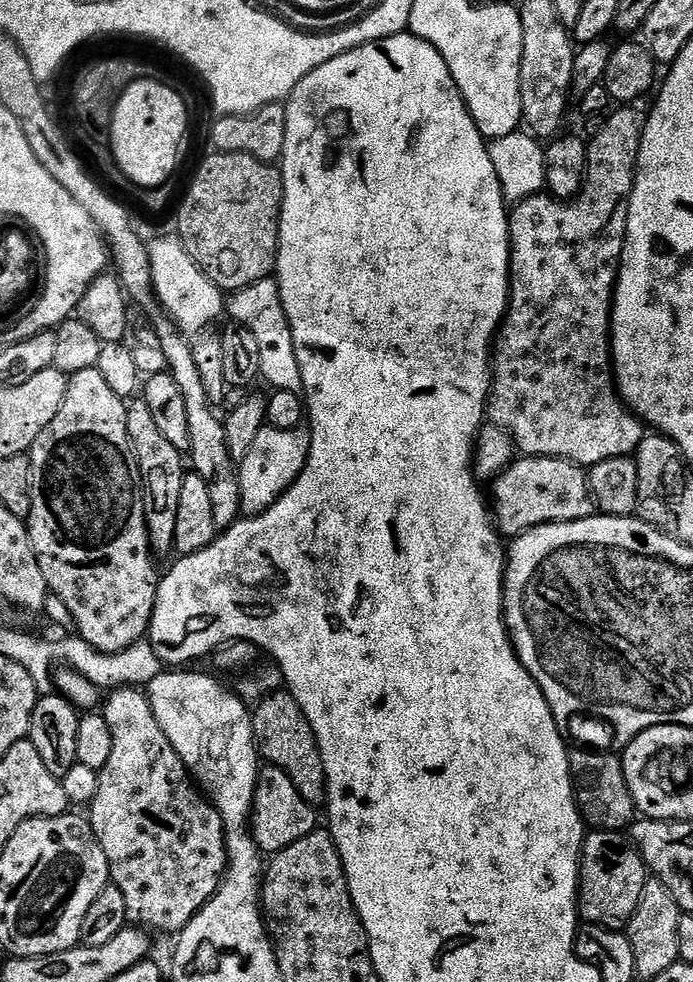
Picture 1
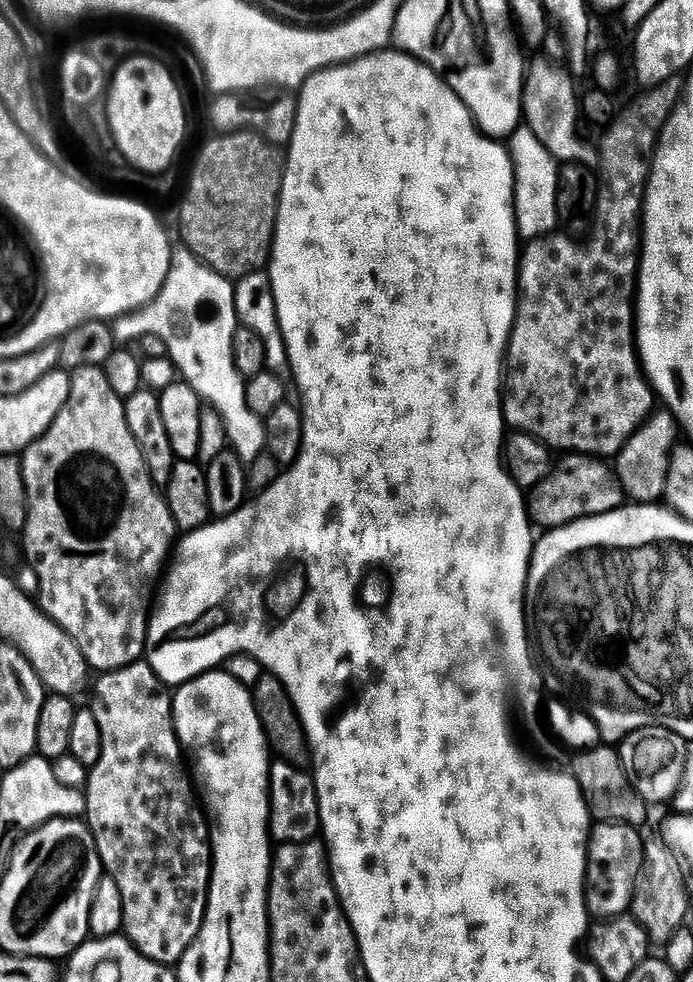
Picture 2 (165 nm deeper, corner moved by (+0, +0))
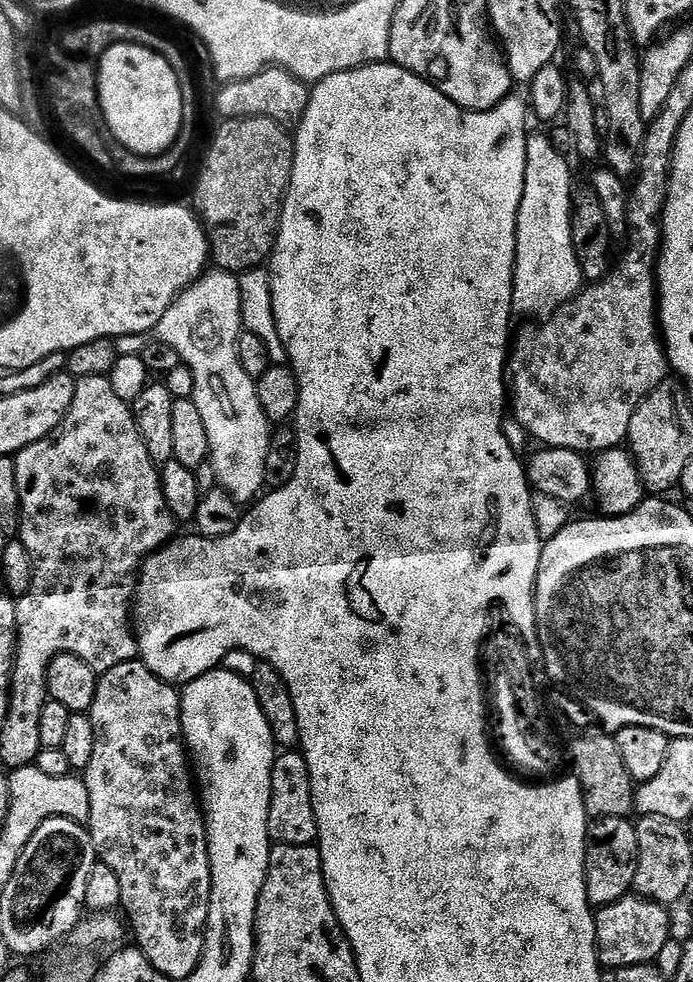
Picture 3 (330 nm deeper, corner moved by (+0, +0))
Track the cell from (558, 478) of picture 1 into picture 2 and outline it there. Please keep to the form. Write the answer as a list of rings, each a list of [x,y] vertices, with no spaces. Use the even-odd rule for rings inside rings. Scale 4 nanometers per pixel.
[[[568,454],[564,461],[557,463],[552,471],[531,489],[527,497],[528,515],[533,525],[541,529],[551,530],[560,528],[563,524],[572,524],[585,516],[601,516],[613,512],[615,508],[625,503],[624,491],[616,478],[615,471],[608,468],[603,459],[595,456]]]

